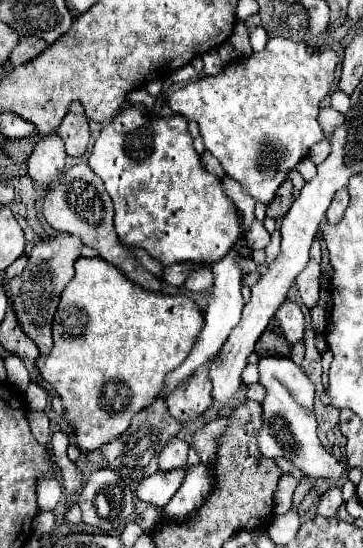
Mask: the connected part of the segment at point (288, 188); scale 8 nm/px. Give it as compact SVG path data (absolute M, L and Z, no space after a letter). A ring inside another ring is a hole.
M290 180L282 182L282 186L276 190L276 196L274 196L272 204L266 206L266 216L270 216L270 218L280 218L280 216L284 216L284 214L288 212L288 208L290 208L292 200L294 200L292 192L294 192L292 182L290 182Z

